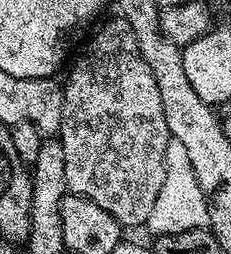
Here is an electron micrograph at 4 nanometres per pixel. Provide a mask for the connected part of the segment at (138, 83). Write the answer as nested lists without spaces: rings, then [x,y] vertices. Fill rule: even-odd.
[[[115,16],[115,19],[109,20],[103,24],[90,36],[91,41],[79,56],[70,64],[71,72],[67,75],[67,83],[62,84],[63,89],[63,108],[61,109],[61,125],[57,132],[59,144],[65,149],[65,181],[67,182],[67,190],[72,195],[80,195],[89,201],[93,201],[93,205],[101,205],[101,209],[105,209],[105,213],[113,213],[113,217],[125,229],[131,227],[143,227],[146,224],[149,213],[153,213],[153,205],[157,205],[157,193],[161,193],[161,185],[165,185],[165,169],[167,162],[165,161],[165,153],[167,147],[171,144],[171,134],[169,133],[169,125],[165,125],[165,112],[161,105],[161,96],[157,89],[157,81],[153,77],[153,73],[149,70],[149,65],[145,65],[145,57],[141,57],[140,45],[137,44],[136,34],[130,28],[129,23],[122,16]]]

